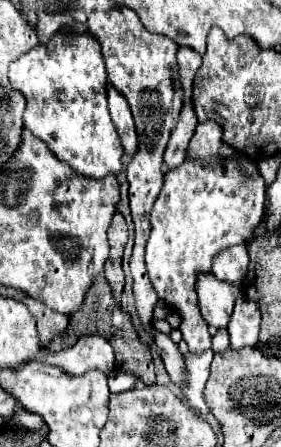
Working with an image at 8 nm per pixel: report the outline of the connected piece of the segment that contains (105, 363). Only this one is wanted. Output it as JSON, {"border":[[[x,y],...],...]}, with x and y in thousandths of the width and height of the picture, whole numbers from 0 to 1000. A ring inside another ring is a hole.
{"border":[[[359,749],[288,754],[260,776],[231,785],[139,781],[117,799],[139,812],[167,812],[238,830],[246,839],[295,839],[317,826],[395,834],[409,826],[409,794],[388,763]]]}

